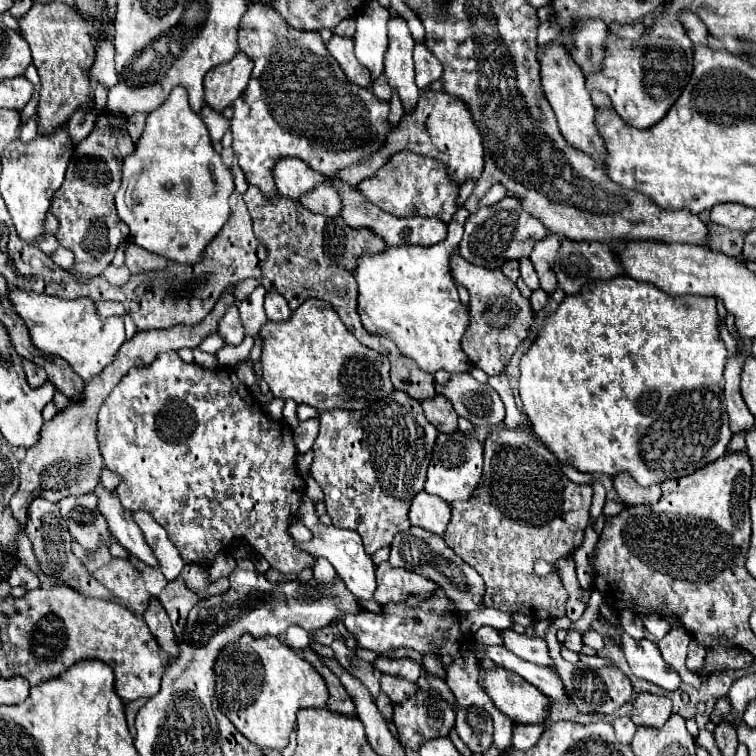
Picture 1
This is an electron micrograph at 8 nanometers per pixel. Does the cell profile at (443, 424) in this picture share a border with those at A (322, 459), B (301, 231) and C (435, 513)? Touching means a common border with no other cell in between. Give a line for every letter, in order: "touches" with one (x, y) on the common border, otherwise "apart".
A: touches (428, 419)
B: touches (428, 399)
C: apart

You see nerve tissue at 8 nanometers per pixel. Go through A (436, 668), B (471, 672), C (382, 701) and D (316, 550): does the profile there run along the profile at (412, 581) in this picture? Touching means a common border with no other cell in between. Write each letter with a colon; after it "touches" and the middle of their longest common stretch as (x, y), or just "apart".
A: apart
B: touches (414, 596)
C: apart
D: touches (376, 582)

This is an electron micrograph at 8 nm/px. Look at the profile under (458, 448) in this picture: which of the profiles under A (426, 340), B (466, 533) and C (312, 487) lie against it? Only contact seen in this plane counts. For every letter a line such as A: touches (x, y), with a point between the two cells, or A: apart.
A: apart
B: touches (477, 482)
C: apart

